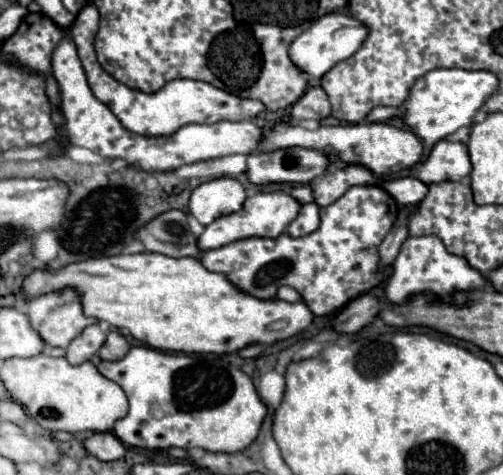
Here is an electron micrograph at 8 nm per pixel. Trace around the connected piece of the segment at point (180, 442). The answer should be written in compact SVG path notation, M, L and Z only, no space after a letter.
M132 347L120 361L102 361L98 365L100 375L118 383L128 401L128 415L114 423L116 437L136 449L206 449L212 453L238 453L244 451L258 435L260 425L266 417L266 405L260 401L252 379L238 367L226 363L218 355L186 355L186 353L164 353L152 347Z

